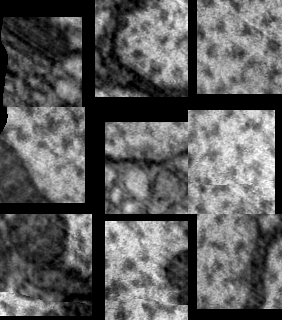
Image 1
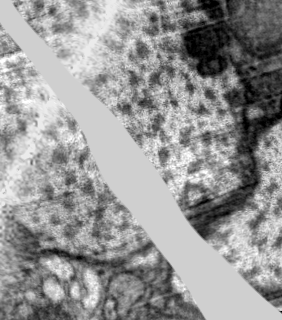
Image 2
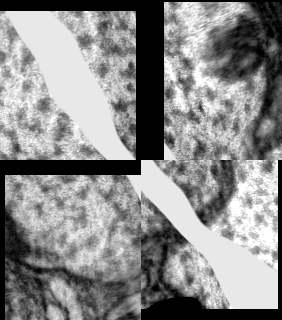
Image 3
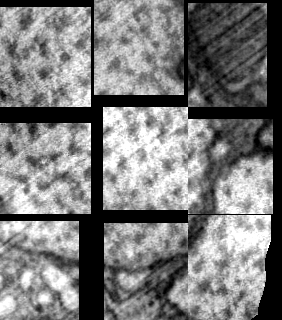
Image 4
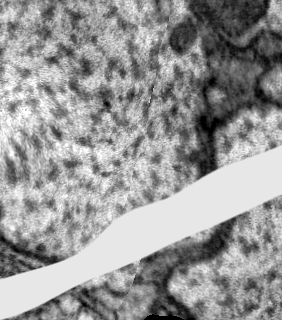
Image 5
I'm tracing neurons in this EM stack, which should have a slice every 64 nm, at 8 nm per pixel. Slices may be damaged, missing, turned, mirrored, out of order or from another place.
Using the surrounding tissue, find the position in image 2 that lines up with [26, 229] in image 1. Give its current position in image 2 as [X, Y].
[247, 9]

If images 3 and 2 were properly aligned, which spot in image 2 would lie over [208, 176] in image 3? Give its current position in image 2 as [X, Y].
[223, 175]

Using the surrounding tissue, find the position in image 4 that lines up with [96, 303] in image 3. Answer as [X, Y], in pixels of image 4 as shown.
[117, 284]

